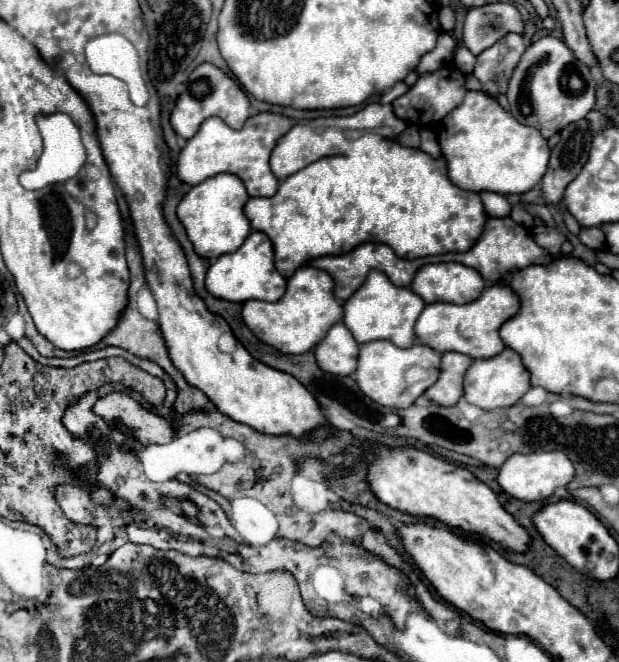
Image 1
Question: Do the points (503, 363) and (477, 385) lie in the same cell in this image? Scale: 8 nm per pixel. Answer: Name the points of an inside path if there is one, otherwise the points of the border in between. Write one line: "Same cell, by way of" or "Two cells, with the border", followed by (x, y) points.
Same cell, by way of (485, 372)

